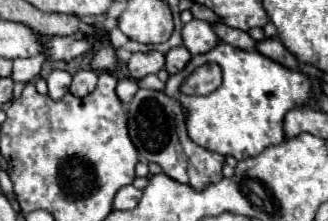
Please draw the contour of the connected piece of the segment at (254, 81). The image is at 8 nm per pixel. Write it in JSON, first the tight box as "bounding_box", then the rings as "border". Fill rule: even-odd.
{"bounding_box":[165,42,311,160],"border":[[[219,42],[207,54],[193,56],[183,72],[169,76],[165,94],[177,98],[189,110],[187,132],[195,144],[223,156],[235,156],[237,160],[245,160],[249,156],[261,154],[267,146],[275,146],[285,140],[283,118],[287,110],[301,106],[311,98],[311,82],[305,74],[285,68],[265,58],[257,50],[245,52],[225,42]],[[205,62],[217,62],[221,66],[223,84],[205,98],[181,94],[181,82],[187,78],[187,74],[191,74]]]}

